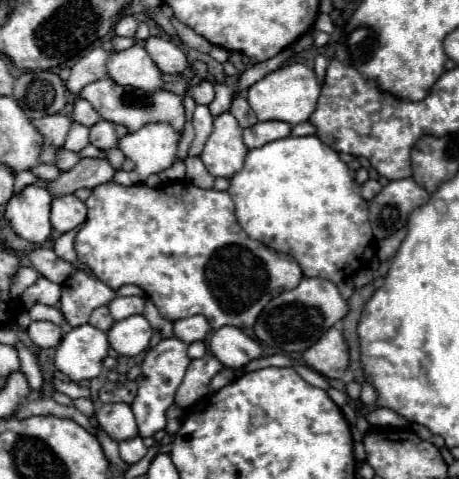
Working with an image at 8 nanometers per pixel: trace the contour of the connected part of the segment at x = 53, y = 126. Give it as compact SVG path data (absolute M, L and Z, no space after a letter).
M61 113L47 115L47 117L41 117L41 119L33 119L31 123L37 127L41 137L45 139L45 143L53 143L53 147L63 147L65 135L71 127L71 121Z

